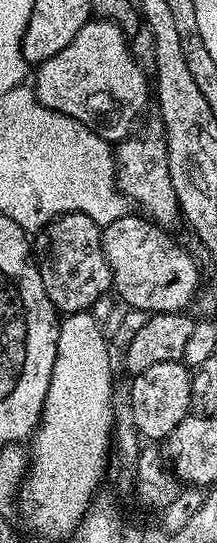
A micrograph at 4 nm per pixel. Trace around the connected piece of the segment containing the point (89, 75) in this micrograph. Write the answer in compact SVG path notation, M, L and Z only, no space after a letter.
M90 19L89 23L75 34L75 38L59 54L47 58L36 69L37 84L35 91L37 101L45 108L55 110L64 116L75 118L80 124L86 124L97 136L110 142L120 142L134 131L133 123L137 115L151 100L151 80L145 77L146 69L135 59L130 41L124 32L109 20Z

